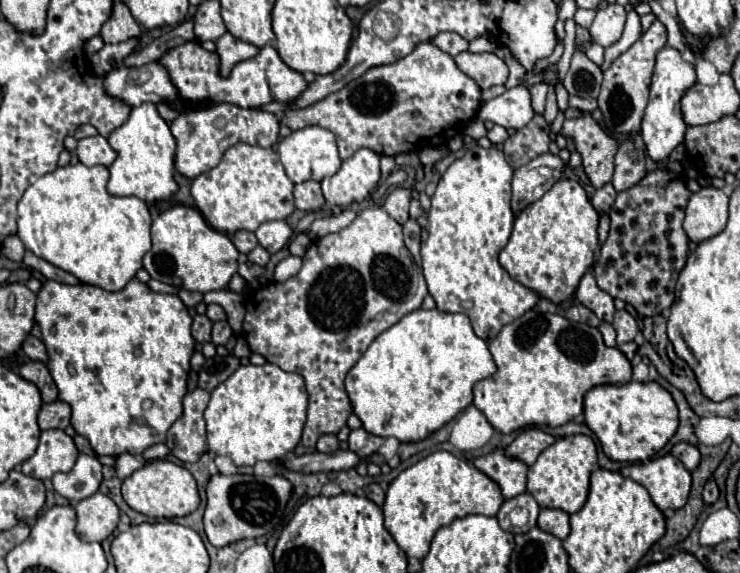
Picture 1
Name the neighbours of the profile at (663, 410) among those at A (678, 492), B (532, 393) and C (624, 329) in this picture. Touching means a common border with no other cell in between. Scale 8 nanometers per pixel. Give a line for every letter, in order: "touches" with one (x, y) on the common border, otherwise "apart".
A: touches (644, 461)
B: touches (598, 385)
C: apart

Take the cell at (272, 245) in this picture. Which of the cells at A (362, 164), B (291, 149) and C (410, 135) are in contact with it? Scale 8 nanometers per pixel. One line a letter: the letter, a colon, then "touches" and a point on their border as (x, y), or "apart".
A: apart
B: apart
C: apart

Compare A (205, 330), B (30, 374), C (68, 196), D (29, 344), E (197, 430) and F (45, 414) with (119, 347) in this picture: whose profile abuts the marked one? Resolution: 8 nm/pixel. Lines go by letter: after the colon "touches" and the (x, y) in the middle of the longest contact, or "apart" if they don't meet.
A: touches (191, 331)
B: touches (52, 379)
C: touches (106, 289)
D: touches (45, 349)
E: touches (177, 418)
F: touches (69, 407)

